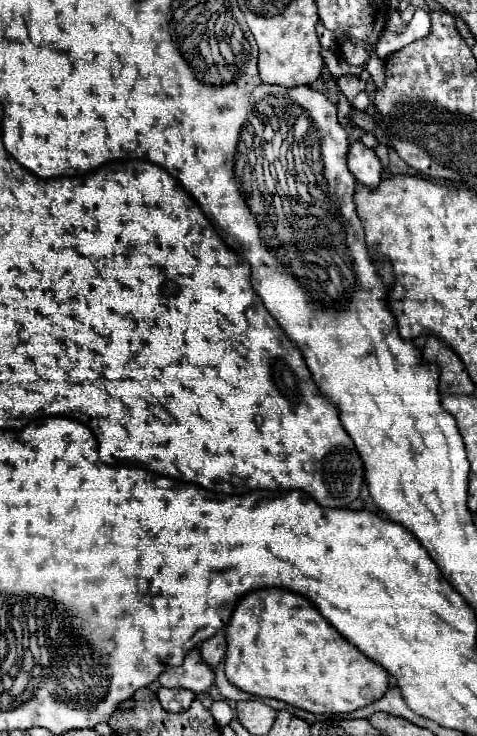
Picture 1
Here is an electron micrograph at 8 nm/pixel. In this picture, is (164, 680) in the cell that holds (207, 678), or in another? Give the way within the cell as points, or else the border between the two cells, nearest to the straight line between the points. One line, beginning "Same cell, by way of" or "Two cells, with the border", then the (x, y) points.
Same cell, by way of (204, 681)

